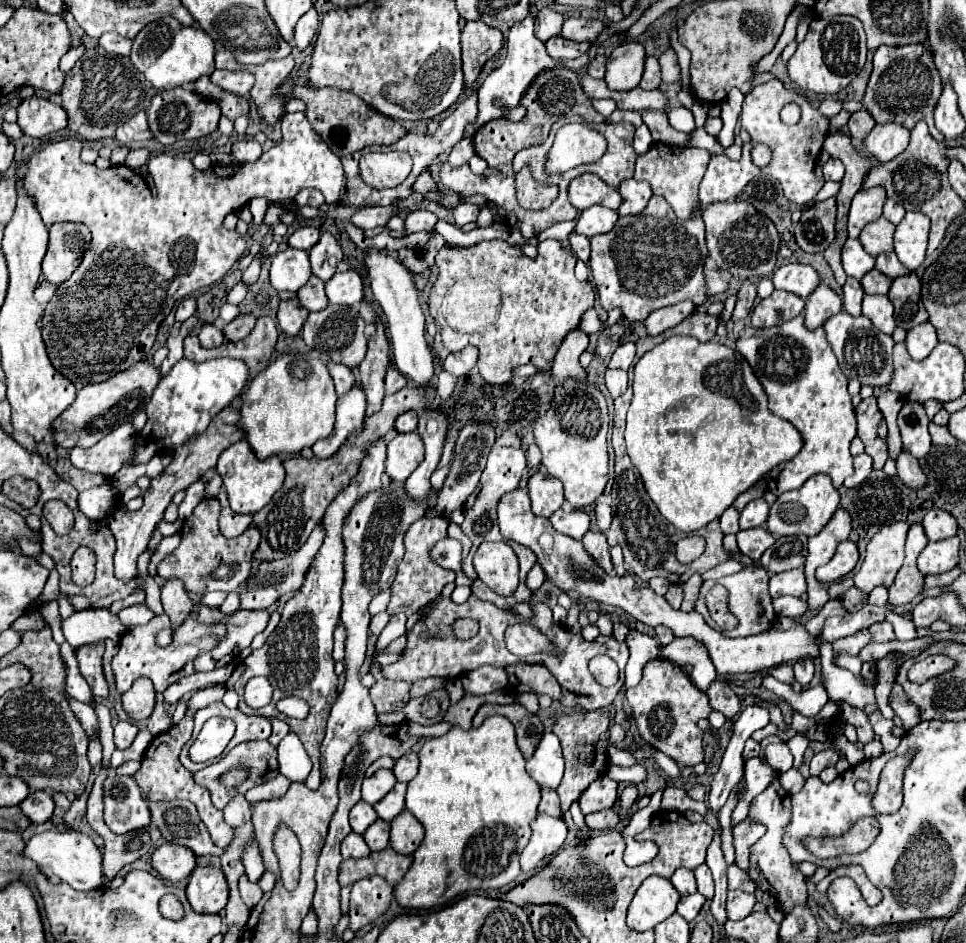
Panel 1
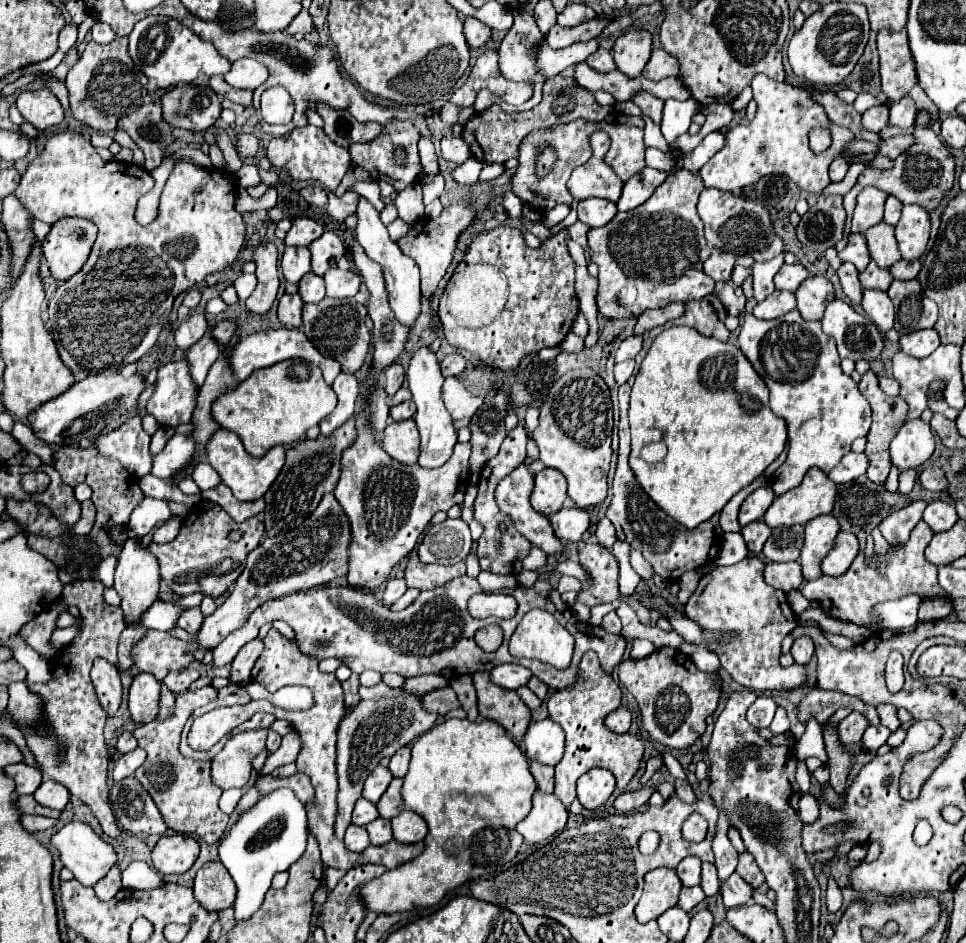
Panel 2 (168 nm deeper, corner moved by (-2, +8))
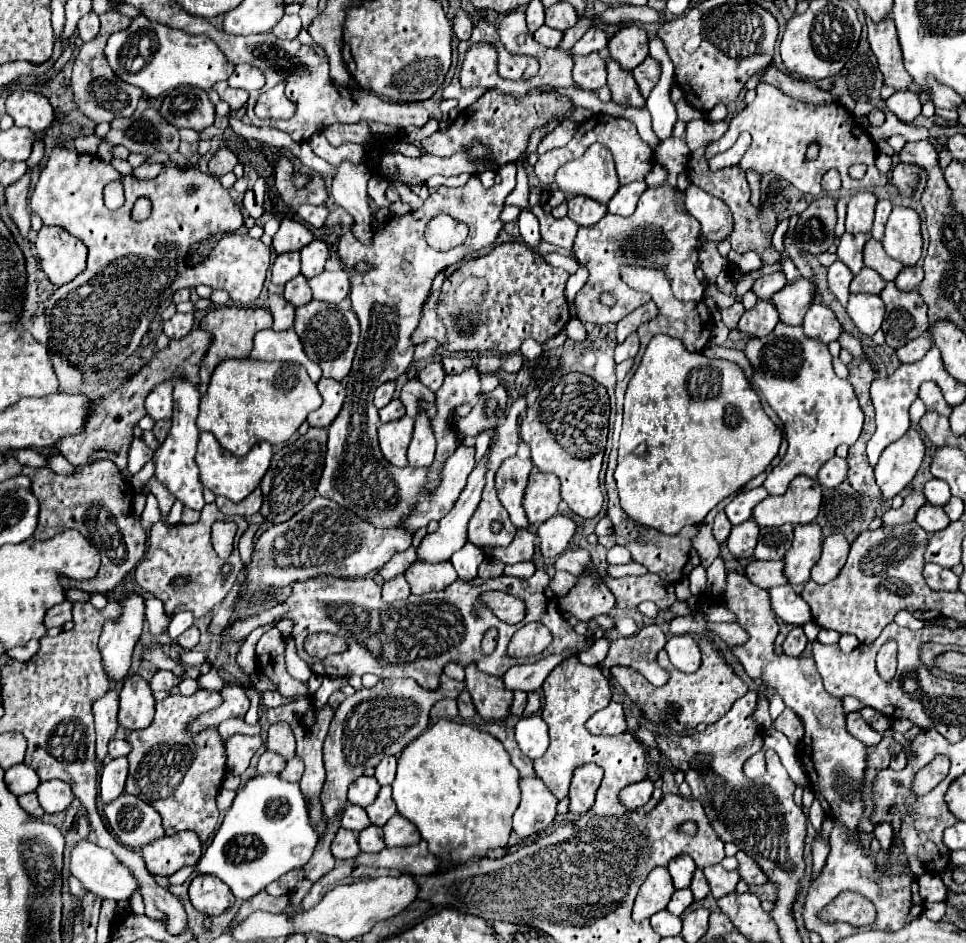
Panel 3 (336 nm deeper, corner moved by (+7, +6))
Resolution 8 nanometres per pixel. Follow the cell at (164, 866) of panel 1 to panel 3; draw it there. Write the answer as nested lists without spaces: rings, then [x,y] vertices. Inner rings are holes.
[[[191,831],[165,835],[141,849],[147,869],[153,875],[171,875],[181,867],[195,865],[201,857],[201,841]]]

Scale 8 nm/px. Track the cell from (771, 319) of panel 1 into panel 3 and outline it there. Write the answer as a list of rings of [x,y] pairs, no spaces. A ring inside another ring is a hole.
[[[759,299],[753,309],[743,313],[743,317],[737,323],[737,329],[747,335],[765,337],[767,333],[771,333],[771,329],[775,329],[777,323],[779,323],[777,307],[771,303],[771,299]]]

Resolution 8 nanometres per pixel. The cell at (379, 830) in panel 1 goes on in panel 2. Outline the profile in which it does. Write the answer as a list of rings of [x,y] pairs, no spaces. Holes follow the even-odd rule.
[[[378,817],[376,821],[366,825],[366,831],[370,835],[370,843],[372,845],[386,845],[392,839],[392,829],[390,829],[390,821]]]

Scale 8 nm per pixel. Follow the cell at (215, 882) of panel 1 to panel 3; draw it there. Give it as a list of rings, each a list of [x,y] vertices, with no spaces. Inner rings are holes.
[[[197,875],[189,885],[189,899],[197,911],[211,917],[221,915],[235,897],[219,877]]]

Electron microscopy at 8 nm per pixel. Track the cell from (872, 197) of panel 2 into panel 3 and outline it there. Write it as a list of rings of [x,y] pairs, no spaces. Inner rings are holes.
[[[871,191],[855,193],[847,203],[847,233],[869,233],[873,225],[873,211],[875,211],[875,195]]]

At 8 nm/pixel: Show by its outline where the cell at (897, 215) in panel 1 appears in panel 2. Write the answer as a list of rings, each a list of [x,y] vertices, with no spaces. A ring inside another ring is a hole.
[[[888,195],[884,209],[884,223],[888,225],[896,225],[900,219],[900,211],[902,211],[902,203],[900,199],[896,199],[894,195]]]

